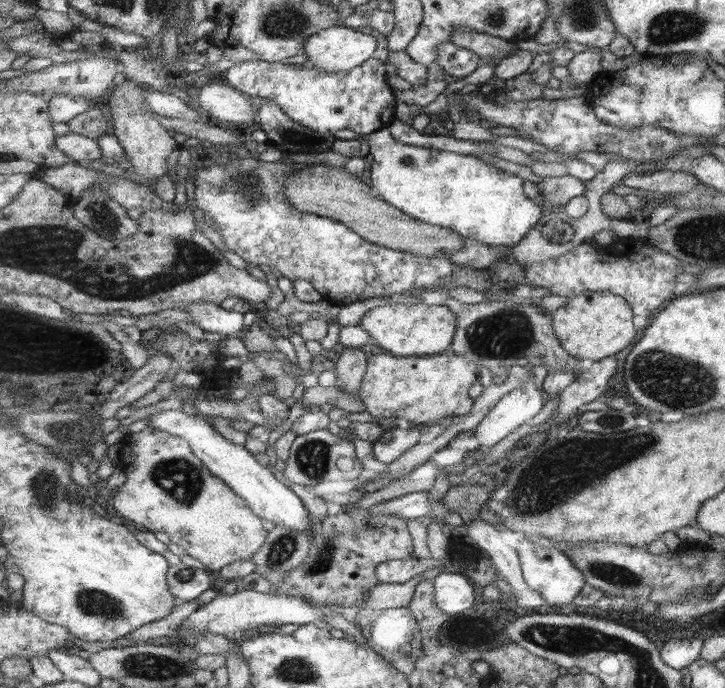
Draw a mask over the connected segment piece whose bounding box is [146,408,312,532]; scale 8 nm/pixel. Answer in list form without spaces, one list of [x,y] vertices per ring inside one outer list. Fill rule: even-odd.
[[[181,408],[159,411],[154,415],[146,417],[151,427],[169,431],[175,436],[182,436],[192,444],[196,455],[207,465],[207,468],[221,477],[229,488],[233,489],[241,498],[249,503],[249,508],[256,512],[257,516],[270,520],[275,526],[287,526],[294,532],[302,532],[312,528],[307,506],[299,498],[297,493],[291,490],[291,484],[279,480],[271,469],[257,462],[255,453],[249,452],[247,448],[227,440],[214,426],[203,418],[203,415],[189,415]]]

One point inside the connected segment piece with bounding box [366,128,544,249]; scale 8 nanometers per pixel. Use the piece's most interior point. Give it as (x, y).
(476, 199)

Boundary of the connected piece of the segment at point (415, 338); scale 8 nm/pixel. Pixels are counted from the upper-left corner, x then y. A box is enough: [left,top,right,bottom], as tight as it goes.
[360,304,457,356]

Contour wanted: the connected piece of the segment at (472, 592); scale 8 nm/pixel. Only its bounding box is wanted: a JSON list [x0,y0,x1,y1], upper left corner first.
[434,572,477,616]

